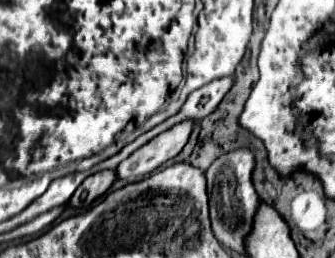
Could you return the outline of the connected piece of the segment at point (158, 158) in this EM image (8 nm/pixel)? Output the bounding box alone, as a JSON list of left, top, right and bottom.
[117,121,193,179]

